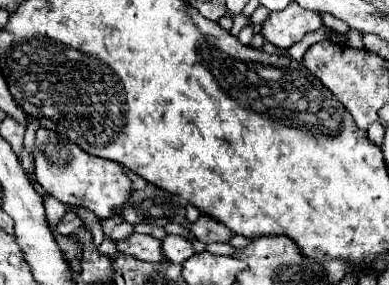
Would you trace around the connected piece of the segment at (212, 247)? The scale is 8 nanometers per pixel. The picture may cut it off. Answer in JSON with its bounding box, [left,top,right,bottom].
[206,243,236,255]

